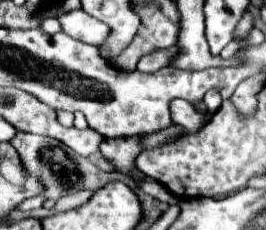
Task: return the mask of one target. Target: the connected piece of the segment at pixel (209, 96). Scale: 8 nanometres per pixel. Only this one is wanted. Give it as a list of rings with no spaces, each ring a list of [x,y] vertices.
[[[212,88],[212,90],[206,92],[204,102],[208,106],[208,112],[216,112],[220,108],[220,104],[222,104],[222,96],[220,96],[220,92],[216,88]]]

